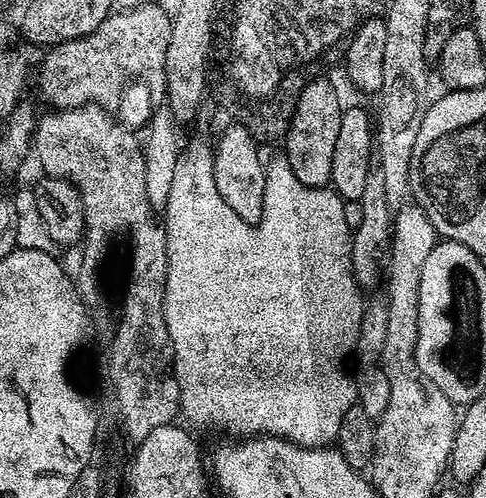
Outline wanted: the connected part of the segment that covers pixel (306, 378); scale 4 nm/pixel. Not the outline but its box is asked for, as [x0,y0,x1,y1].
[161,136,357,448]

